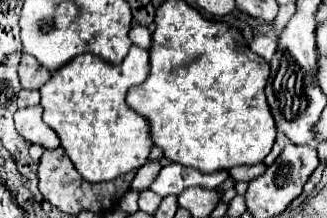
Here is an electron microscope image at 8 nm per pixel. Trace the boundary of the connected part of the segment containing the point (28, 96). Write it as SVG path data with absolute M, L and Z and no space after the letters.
M21 91L19 93L19 107L33 107L39 105L39 91Z

